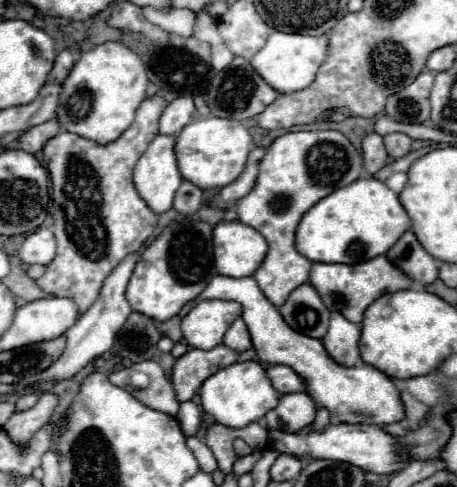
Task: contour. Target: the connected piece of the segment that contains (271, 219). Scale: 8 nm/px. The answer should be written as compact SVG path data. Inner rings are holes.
M337 130L287 132L287 134L273 140L273 144L267 148L259 168L261 168L261 174L259 174L259 180L257 180L253 192L249 192L245 198L241 198L237 202L235 212L239 214L239 222L243 222L243 224L255 228L257 232L261 232L265 236L267 244L269 244L267 256L261 262L261 266L257 268L257 272L253 274L253 278L257 280L257 284L259 284L261 292L267 296L267 300L279 308L287 300L289 292L293 292L293 288L297 288L297 286L301 286L303 282L309 280L311 262L295 250L295 230L297 230L297 224L299 224L301 216L313 204L317 204L321 198L325 198L327 194L355 182L359 178L361 170L363 170L363 158L361 158L359 152L355 156L355 146L347 140L345 134L341 134Z

